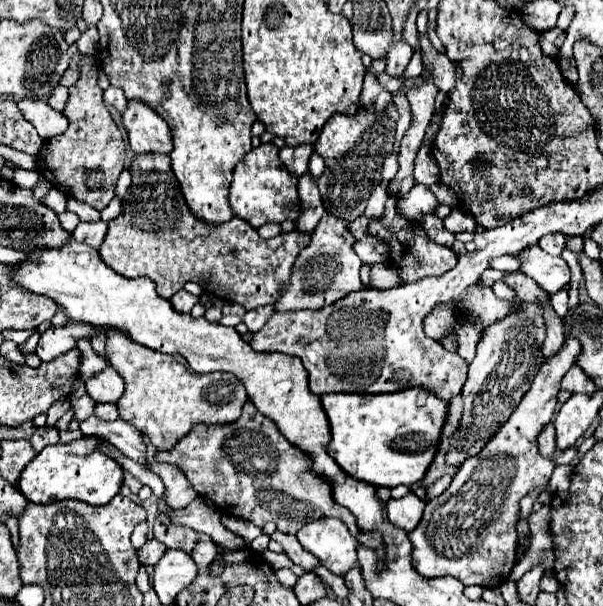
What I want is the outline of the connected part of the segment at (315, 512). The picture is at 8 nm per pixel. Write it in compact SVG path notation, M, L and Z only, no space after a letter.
M247 402L241 420L223 424L217 428L205 428L199 424L185 436L177 448L169 452L157 452L155 462L167 462L177 466L193 490L217 504L221 512L239 516L263 528L267 522L275 522L281 532L297 534L307 522L319 518L337 518L347 524L349 532L359 544L371 548L377 554L377 570L385 568L385 544L379 532L361 532L355 516L333 500L331 484L311 470L311 458L293 446L277 428L277 424L265 418L253 402Z

